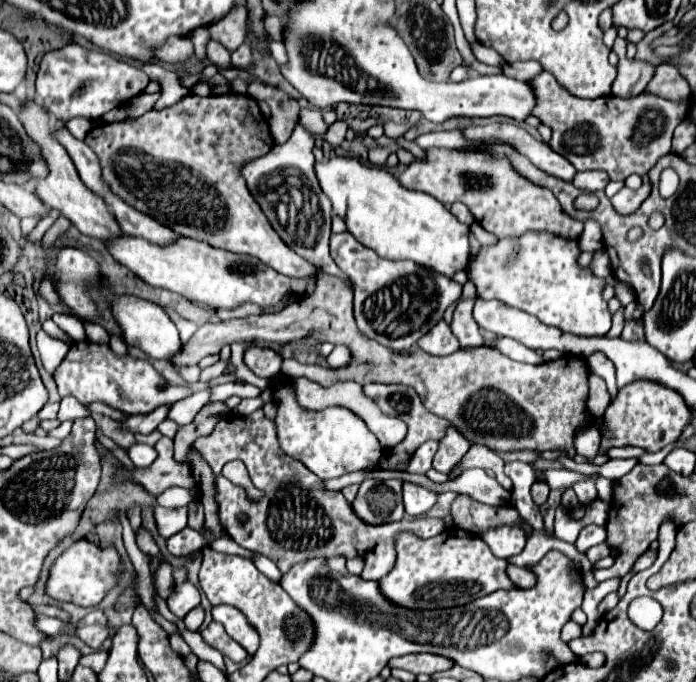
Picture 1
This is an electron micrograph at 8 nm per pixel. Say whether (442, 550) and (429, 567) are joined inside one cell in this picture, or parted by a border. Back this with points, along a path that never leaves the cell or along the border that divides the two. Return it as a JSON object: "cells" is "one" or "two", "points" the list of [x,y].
{"cells":"one","points":[[440,570]]}

